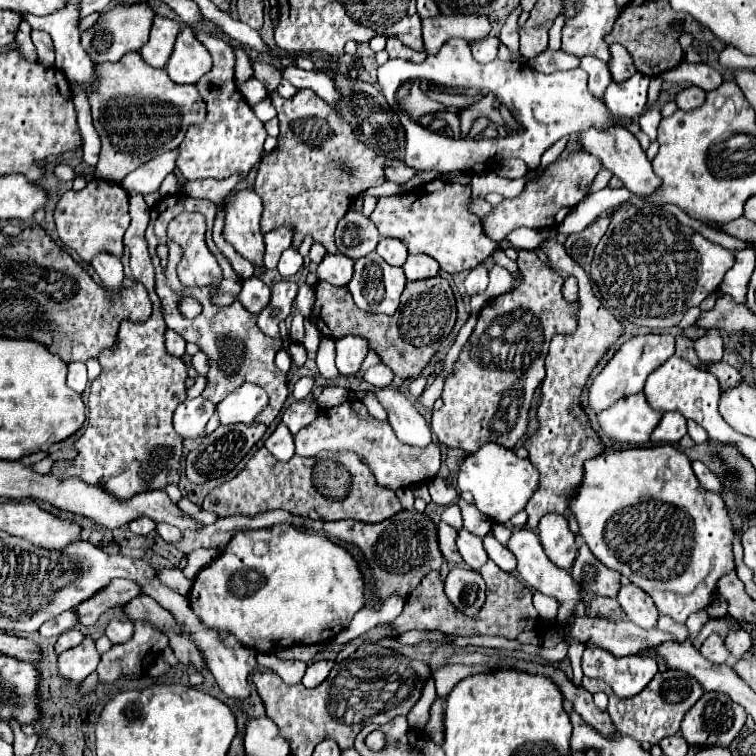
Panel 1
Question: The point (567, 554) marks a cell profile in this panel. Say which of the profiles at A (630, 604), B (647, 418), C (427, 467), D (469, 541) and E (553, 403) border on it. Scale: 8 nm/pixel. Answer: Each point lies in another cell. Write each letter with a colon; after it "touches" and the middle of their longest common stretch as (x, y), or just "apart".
A: apart
B: apart
C: apart
D: apart
E: touches (561, 515)

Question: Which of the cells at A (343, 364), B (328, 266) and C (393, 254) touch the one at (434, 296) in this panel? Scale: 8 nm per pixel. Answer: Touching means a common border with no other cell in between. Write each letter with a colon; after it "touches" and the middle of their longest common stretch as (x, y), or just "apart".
A: touches (356, 335)
B: touches (332, 284)
C: apart

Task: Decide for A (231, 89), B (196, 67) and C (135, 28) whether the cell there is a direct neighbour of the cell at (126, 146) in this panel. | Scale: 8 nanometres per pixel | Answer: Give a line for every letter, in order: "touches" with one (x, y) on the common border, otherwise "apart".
A: touches (196, 123)
B: touches (177, 82)
C: touches (119, 58)

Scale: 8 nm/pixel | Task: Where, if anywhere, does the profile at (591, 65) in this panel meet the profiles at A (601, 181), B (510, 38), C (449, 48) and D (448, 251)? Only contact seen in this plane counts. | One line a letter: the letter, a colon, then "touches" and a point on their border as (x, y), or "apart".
A: apart
B: apart
C: touches (587, 84)
D: apart

